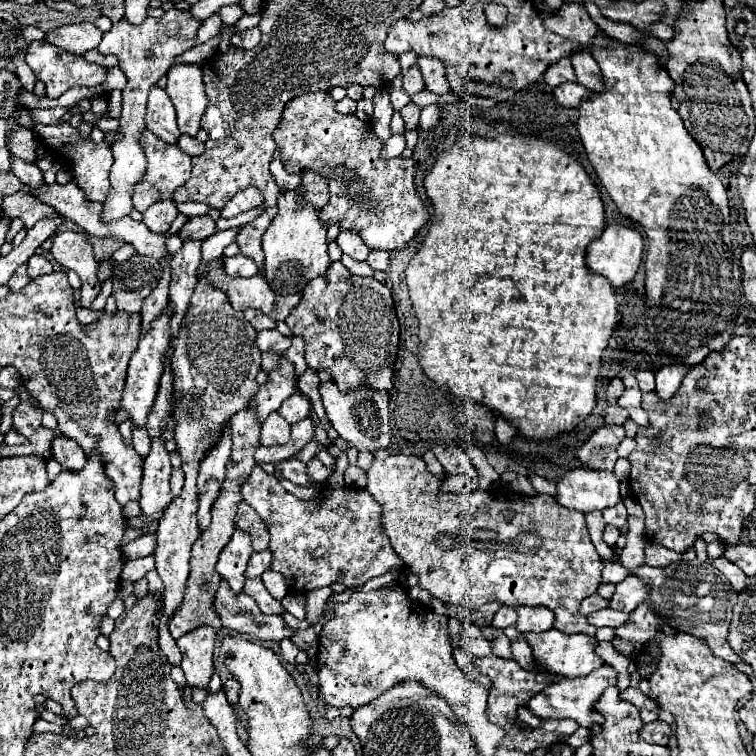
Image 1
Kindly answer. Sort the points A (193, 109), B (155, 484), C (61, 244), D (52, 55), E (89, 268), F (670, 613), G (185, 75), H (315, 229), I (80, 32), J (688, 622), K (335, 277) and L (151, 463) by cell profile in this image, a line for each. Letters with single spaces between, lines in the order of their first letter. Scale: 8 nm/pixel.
A G
B L
C E
D
F J
H
I
K

